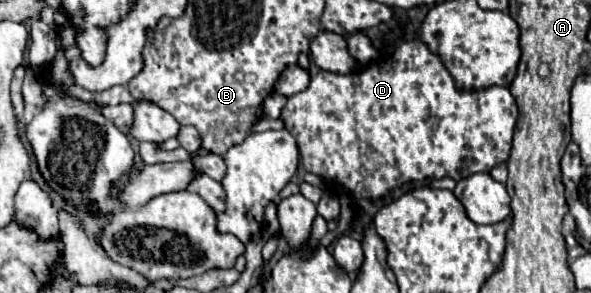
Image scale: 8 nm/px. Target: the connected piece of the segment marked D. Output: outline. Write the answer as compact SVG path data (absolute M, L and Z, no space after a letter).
M411 39L405 41L397 47L397 51L389 57L377 59L373 61L367 69L363 71L355 71L355 73L347 73L347 75L339 75L339 73L331 73L331 71L319 71L317 75L311 77L311 83L305 91L295 93L289 97L281 119L285 121L285 129L295 137L297 145L299 145L299 153L301 153L301 163L307 171L321 175L323 179L331 181L333 187L345 187L349 193L353 193L355 197L383 197L385 193L391 191L391 187L401 187L407 181L425 181L425 179L441 179L441 177L453 177L455 181L465 179L473 173L489 173L495 165L503 163L509 157L511 151L511 139L513 139L513 131L515 131L515 123L517 123L517 103L513 99L513 95L509 93L507 87L487 87L487 89L479 89L479 91L467 91L467 89L457 89L455 79L451 77L451 73L443 67L439 55L435 55L423 41L419 39Z

